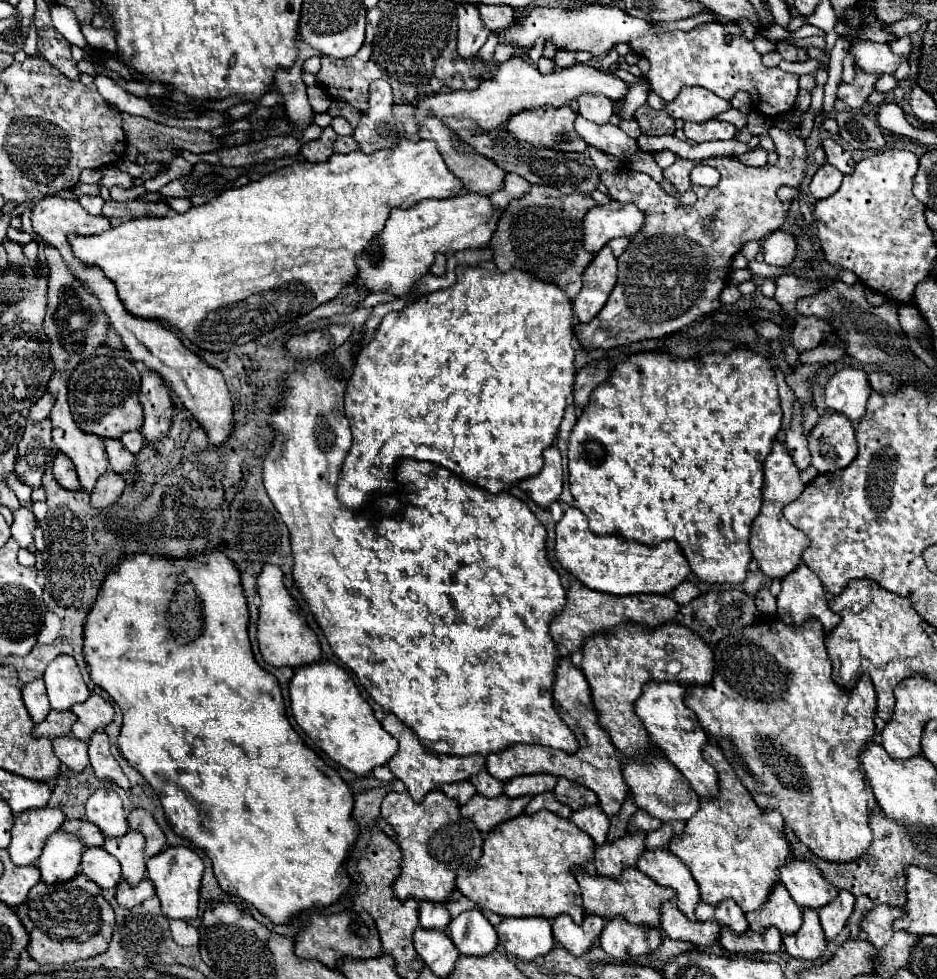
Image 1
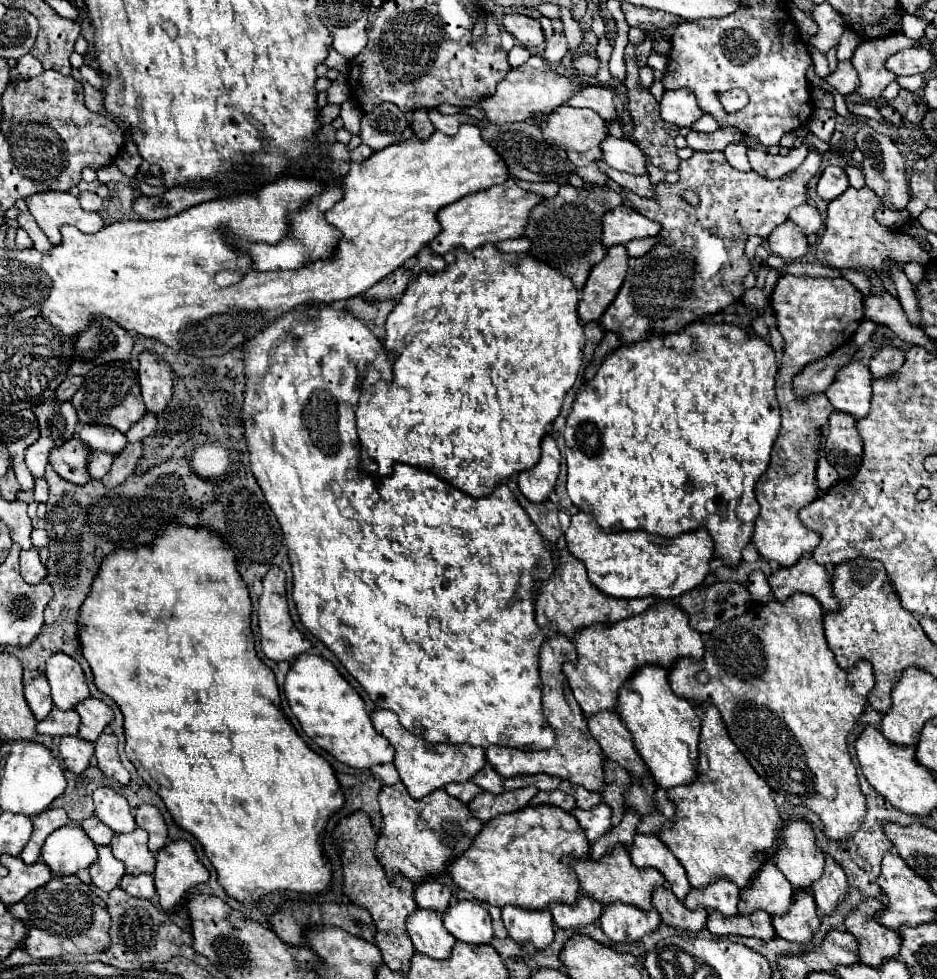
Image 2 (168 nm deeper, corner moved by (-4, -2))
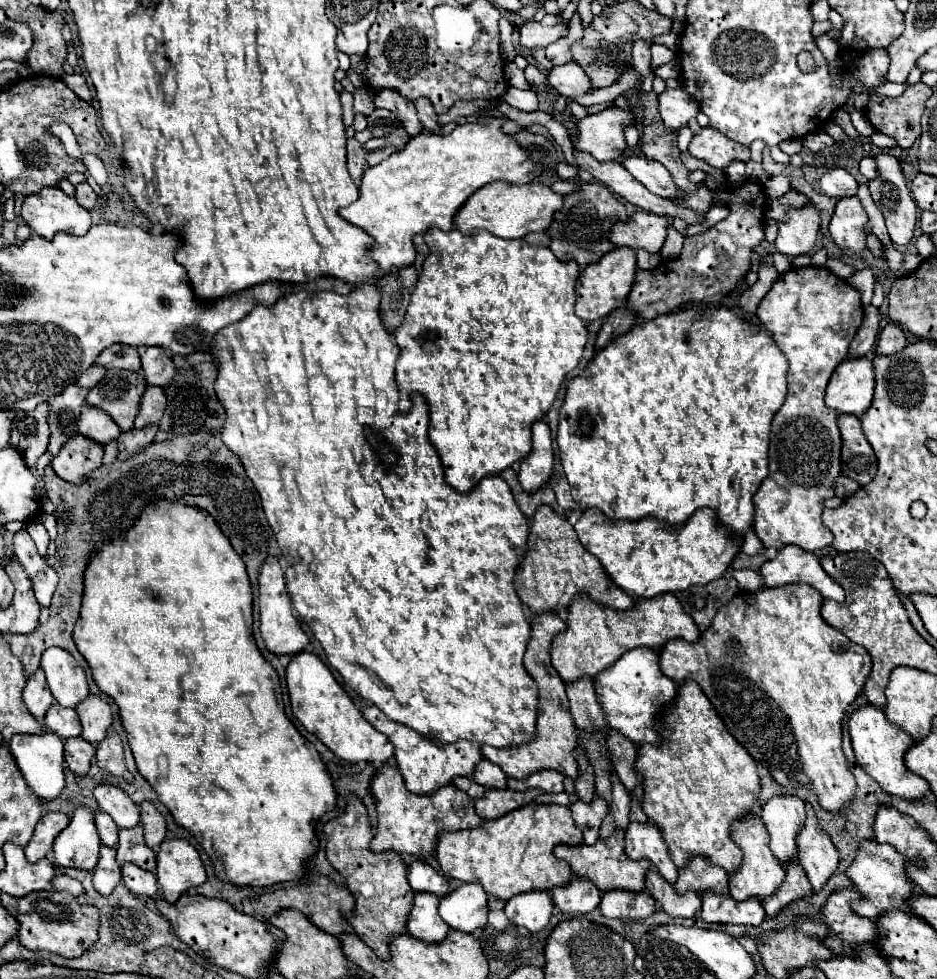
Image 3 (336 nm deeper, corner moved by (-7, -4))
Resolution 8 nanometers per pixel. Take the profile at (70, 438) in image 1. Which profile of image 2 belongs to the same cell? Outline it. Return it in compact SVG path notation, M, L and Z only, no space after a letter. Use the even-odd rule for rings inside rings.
M92 450L92 452L90 452L90 458L88 458L88 472L90 472L90 476L92 476L94 480L100 480L102 476L106 476L106 472L108 472L110 466L112 466L112 460L114 460L112 454Z

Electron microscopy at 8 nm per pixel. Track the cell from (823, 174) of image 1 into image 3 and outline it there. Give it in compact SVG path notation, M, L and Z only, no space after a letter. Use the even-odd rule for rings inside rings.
M829 168L819 184L821 184L821 192L827 196L845 198L857 194L857 180L843 168Z

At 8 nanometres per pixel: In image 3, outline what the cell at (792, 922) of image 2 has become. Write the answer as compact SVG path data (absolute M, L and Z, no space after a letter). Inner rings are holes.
M793 862L793 866L785 868L785 882L777 888L777 894L773 898L765 898L763 910L767 916L775 916L781 908L785 908L789 902L797 898L809 898L813 894L813 888L809 886L805 870L801 870L799 862Z

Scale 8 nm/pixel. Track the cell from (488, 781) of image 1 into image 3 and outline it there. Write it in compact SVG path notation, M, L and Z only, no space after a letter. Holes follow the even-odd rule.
M481 760L475 766L473 780L479 782L481 786L485 786L485 788L507 788L505 772L499 766L495 766L493 762L487 762L487 760Z

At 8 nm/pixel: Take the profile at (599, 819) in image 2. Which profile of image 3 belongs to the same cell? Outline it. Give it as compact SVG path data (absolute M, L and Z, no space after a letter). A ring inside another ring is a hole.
M595 792L593 794L593 802L591 804L585 804L581 800L573 802L571 806L571 812L573 812L573 820L575 824L581 828L583 832L583 840L585 844L595 844L597 838L599 838L599 826L607 814L607 802L599 798L599 794Z

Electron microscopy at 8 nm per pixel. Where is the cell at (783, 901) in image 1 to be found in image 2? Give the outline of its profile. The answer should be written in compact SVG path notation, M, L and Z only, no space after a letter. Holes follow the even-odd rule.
M766 862L760 868L760 872L756 874L754 884L750 884L746 890L742 890L738 912L742 916L750 916L756 910L764 910L770 916L784 916L790 910L792 904L794 904L794 888L792 888L792 884L786 880L786 876L782 876L782 872L776 868L774 862Z

